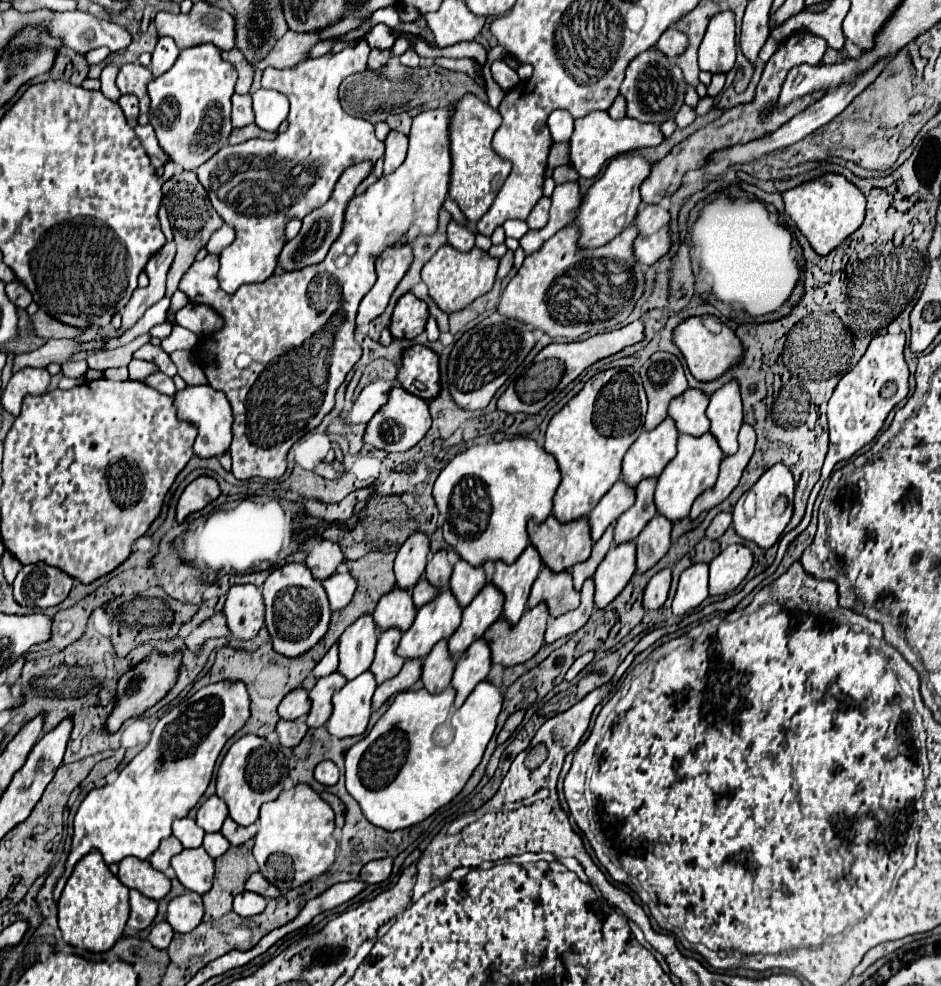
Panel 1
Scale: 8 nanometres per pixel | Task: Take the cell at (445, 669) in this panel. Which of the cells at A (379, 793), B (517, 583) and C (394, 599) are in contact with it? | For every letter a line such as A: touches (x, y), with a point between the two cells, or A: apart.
A: touches (435, 693)
B: apart
C: apart

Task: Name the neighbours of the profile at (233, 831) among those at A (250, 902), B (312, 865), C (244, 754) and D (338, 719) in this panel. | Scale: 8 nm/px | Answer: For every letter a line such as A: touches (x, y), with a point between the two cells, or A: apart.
A: apart
B: touches (256, 830)
C: touches (238, 823)
D: apart

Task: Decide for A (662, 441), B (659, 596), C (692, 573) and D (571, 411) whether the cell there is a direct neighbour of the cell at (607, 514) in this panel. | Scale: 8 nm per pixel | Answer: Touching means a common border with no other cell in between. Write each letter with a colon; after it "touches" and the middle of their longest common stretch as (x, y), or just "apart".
A: touches (626, 484)
B: apart
C: apart
D: touches (602, 496)

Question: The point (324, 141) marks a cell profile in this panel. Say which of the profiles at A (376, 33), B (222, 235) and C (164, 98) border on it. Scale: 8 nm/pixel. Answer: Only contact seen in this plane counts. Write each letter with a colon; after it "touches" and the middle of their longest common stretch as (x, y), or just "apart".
A: touches (367, 43)
B: touches (234, 238)
C: touches (211, 157)

